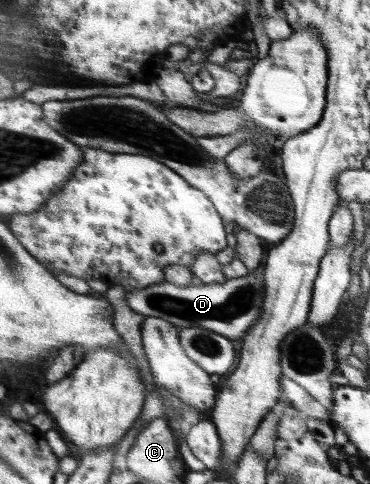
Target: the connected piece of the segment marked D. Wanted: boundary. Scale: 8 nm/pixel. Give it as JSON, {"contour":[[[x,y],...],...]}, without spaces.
{"contour":[[[252,272],[242,277],[233,277],[224,281],[203,283],[193,281],[186,287],[181,284],[163,281],[153,286],[128,291],[128,307],[147,317],[164,318],[179,329],[204,327],[218,332],[226,338],[238,340],[245,337],[256,326],[264,311],[266,283],[264,277],[256,277]]]}

